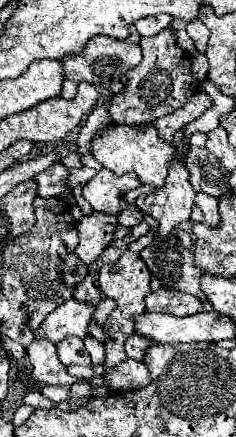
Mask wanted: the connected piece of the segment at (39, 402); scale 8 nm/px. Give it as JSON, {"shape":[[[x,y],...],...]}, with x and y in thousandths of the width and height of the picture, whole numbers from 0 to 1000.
{"shape":[[[114,897],[93,913],[97,924],[127,927],[148,936],[220,936],[233,924],[212,913],[186,908],[169,897]]]}

